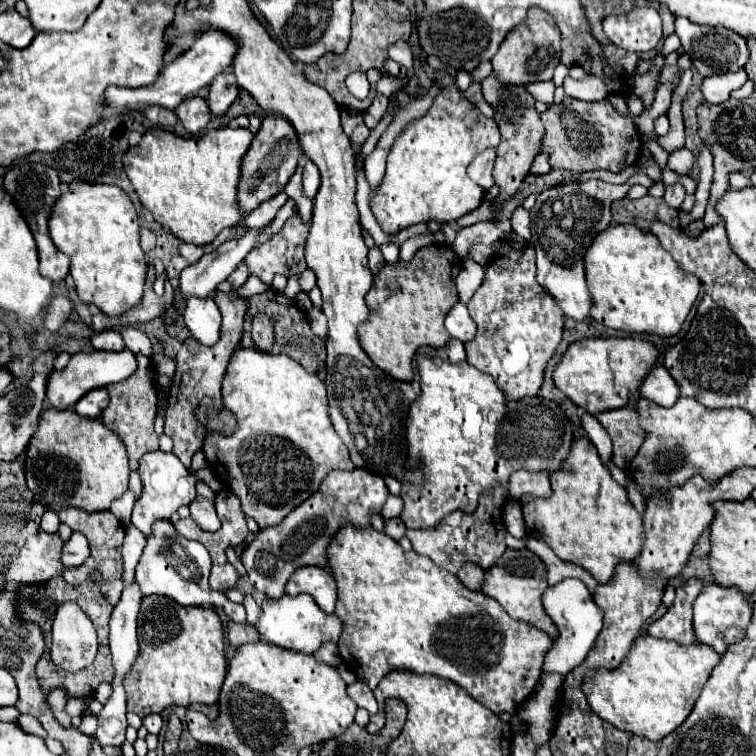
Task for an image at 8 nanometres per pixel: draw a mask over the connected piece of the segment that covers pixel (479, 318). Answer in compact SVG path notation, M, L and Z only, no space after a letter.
M530 244L506 256L498 256L486 266L482 286L468 302L468 312L478 326L476 338L464 344L468 364L490 374L508 400L536 396L546 364L560 344L564 314L556 300L536 282L534 248Z

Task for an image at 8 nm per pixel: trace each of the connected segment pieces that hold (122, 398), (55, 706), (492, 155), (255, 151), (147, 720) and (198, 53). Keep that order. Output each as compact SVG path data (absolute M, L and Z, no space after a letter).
M138 354L138 370L118 382L106 386L110 392L110 404L104 408L100 420L106 428L110 428L126 446L130 470L138 470L138 460L152 450L158 450L158 434L154 432L154 416L156 416L156 382L152 380L152 364L148 356Z
M58 686L58 688L54 688L48 694L48 704L50 704L54 716L58 718L58 722L64 724L64 726L68 726L70 724L70 716L66 712L66 688L64 686Z
M486 148L486 150L480 152L480 154L476 156L476 160L468 166L468 176L470 176L482 190L490 190L490 188L494 186L494 178L492 178L494 160L496 160L496 150L494 150L494 148Z
M266 116L262 120L262 126L258 134L254 136L254 142L250 144L248 152L244 154L244 164L240 164L240 188L238 188L238 204L240 204L240 222L236 228L236 236L244 236L248 232L248 226L244 224L244 218L256 210L264 200L276 196L284 190L290 176L294 174L298 162L302 158L302 148L298 142L296 132L292 130L292 124L280 116Z
M148 714L142 718L142 726L150 732L150 734L158 734L162 728L162 718L160 714Z
M214 30L202 32L188 52L178 56L172 64L164 66L162 74L158 76L158 80L152 86L144 86L138 90L108 88L104 94L106 104L108 104L108 108L114 108L118 112L122 112L124 106L130 106L130 110L138 110L138 108L150 106L150 104L158 104L158 106L164 106L168 110L174 110L184 98L198 94L202 88L210 86L210 82L220 72L228 70L232 66L234 56L236 56L236 40L232 40L232 36L228 36L226 32L214 32Z

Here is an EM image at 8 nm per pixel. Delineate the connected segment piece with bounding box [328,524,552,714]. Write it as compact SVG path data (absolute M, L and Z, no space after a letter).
M346 524L330 540L330 546L328 546L328 564L332 568L332 576L334 576L336 584L338 584L336 616L340 616L340 620L344 620L344 624L346 624L346 630L344 630L344 634L338 640L338 652L344 658L344 662L352 668L352 672L356 672L358 680L366 682L368 688L374 690L376 684L382 680L382 676L386 672L390 672L394 668L408 668L408 670L414 670L414 672L420 672L420 674L436 674L436 676L444 676L444 678L452 680L454 684L462 686L474 700L478 700L480 704L484 704L486 708L490 708L494 714L500 714L500 712L514 714L514 712L518 712L524 706L526 698L534 692L534 686L538 684L538 678L540 678L540 672L542 672L544 654L548 652L548 648L552 648L552 638L546 636L546 632L534 628L532 624L526 624L526 622L520 622L520 620L512 620L504 612L504 608L500 604L496 604L496 600L488 598L482 592L468 590L454 574L450 574L448 570L436 566L430 558L420 556L414 550L410 550L410 552L402 550L402 546L396 540L392 540L390 536L386 536L384 532L376 532L370 526L368 528L356 528L354 524Z

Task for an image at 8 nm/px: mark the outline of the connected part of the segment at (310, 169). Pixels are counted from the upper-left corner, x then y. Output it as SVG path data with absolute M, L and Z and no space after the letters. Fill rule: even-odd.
M306 160L304 162L304 194L314 198L318 188L320 188L320 172L318 172L316 164Z

